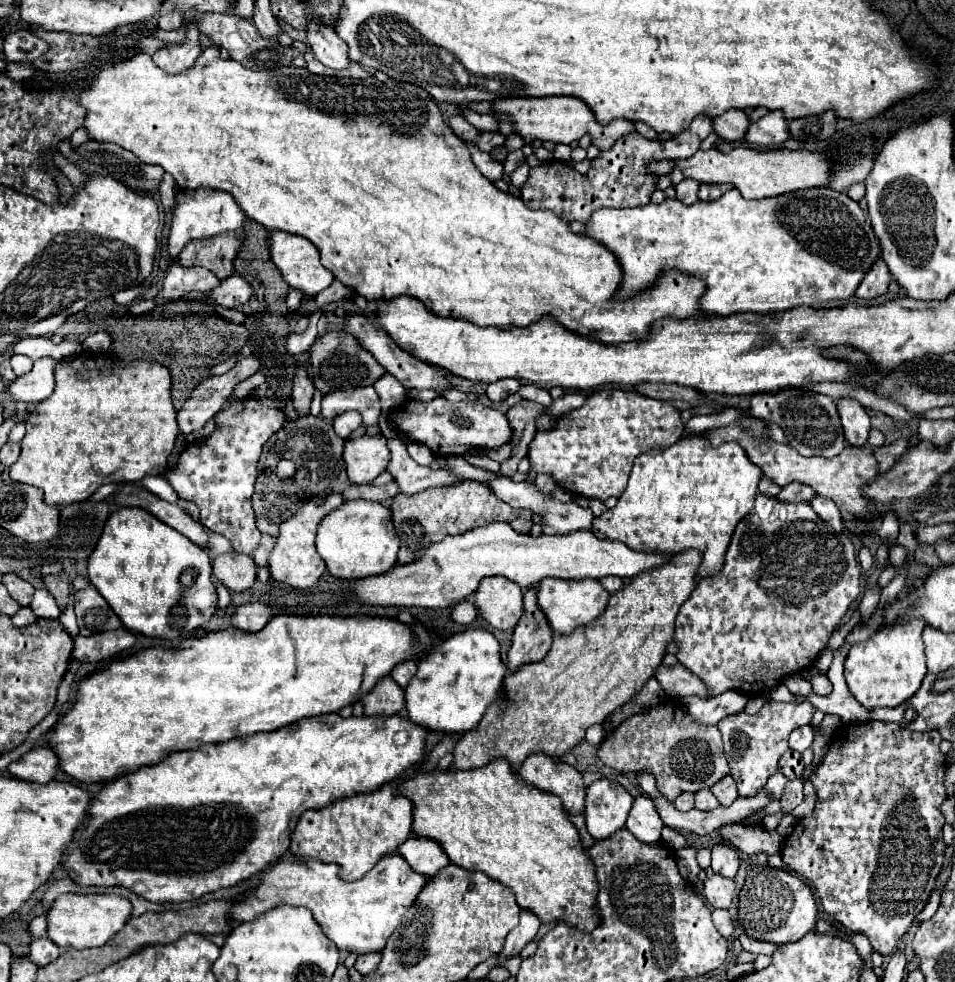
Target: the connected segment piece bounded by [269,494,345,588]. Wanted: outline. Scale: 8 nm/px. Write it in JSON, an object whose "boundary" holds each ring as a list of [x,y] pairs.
{"boundary":[[[331,494],[325,498],[323,504],[315,504],[315,502],[305,502],[295,516],[291,516],[289,520],[285,520],[281,524],[281,534],[277,538],[275,548],[269,554],[269,572],[271,578],[277,582],[285,582],[293,588],[311,588],[321,574],[325,572],[325,562],[321,560],[321,556],[315,550],[315,532],[319,522],[335,508],[339,508],[345,502],[343,494]]]}

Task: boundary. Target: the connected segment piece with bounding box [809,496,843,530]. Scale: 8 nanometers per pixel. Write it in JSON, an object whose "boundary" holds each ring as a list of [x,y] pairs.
{"boundary":[[[815,496],[809,504],[811,504],[811,508],[813,508],[825,522],[829,522],[835,530],[843,530],[843,518],[841,518],[841,512],[839,512],[839,508],[835,506],[835,502],[831,502],[829,498]]]}

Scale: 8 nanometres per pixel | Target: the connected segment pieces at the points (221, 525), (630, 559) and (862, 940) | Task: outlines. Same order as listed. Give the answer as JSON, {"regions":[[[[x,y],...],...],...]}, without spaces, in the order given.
{"regions":[[[[243,398],[237,402],[227,400],[225,408],[217,414],[215,432],[207,440],[189,444],[181,452],[177,464],[163,472],[179,498],[191,500],[199,506],[201,524],[231,540],[235,552],[251,554],[259,546],[261,532],[255,526],[255,514],[251,508],[257,460],[263,444],[283,422],[285,416],[281,412],[261,406],[257,398]]],[[[493,522],[483,528],[469,530],[461,536],[447,536],[443,542],[433,544],[425,556],[417,562],[405,564],[405,566],[395,566],[385,574],[379,576],[369,576],[363,580],[353,582],[353,590],[357,596],[367,602],[367,604],[379,604],[379,606],[421,606],[421,608],[449,608],[455,606],[457,602],[465,600],[471,592],[477,590],[479,582],[487,576],[505,576],[513,582],[517,582],[521,588],[537,586],[545,576],[555,576],[555,578],[567,578],[567,580],[577,580],[577,578],[603,578],[603,576],[619,576],[619,578],[633,578],[641,570],[651,570],[653,566],[661,566],[667,562],[669,556],[665,554],[645,554],[645,552],[635,552],[627,548],[621,542],[613,540],[599,540],[591,530],[579,530],[579,532],[569,532],[569,534],[541,534],[533,538],[531,534],[517,534],[509,524],[505,522]]],[[[851,934],[851,944],[855,946],[855,950],[857,950],[857,954],[865,960],[865,962],[869,962],[871,960],[871,944],[869,944],[869,940],[863,936],[863,934]]]]}

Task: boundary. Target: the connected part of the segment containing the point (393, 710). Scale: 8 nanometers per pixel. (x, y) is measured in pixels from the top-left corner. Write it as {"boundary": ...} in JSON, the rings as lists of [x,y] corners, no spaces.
{"boundary":[[[383,676],[375,684],[375,688],[365,698],[361,698],[361,704],[367,716],[393,716],[405,706],[403,688],[397,686],[397,682],[393,682],[391,676]]]}

